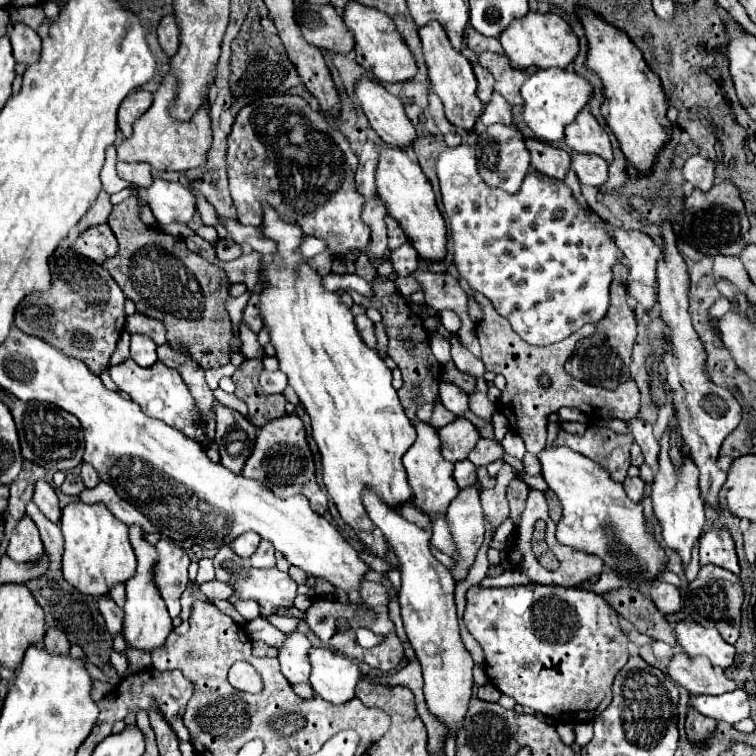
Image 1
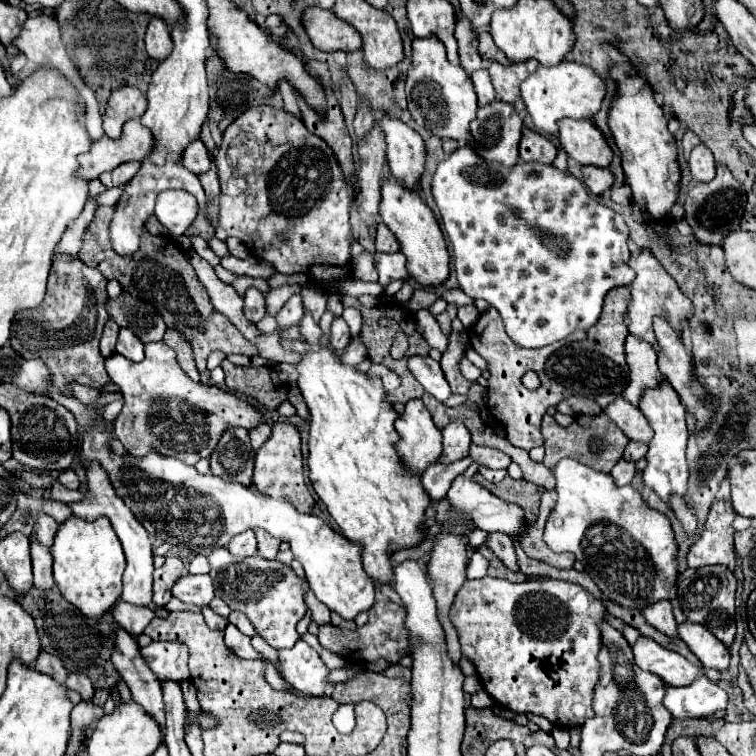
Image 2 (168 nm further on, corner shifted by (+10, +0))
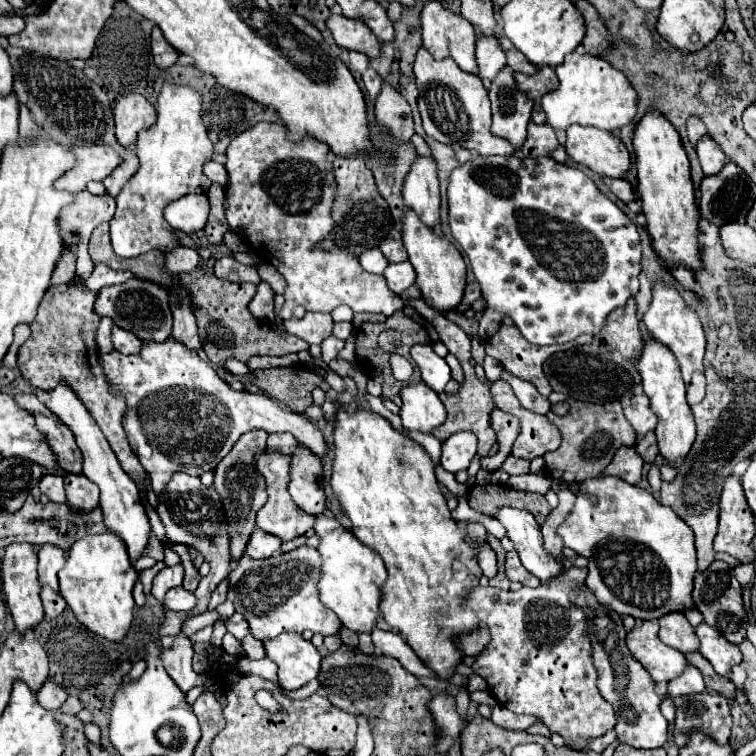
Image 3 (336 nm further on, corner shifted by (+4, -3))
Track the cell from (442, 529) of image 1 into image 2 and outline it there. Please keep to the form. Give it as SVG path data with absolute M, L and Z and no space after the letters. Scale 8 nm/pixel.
M465 457L457 463L451 463L451 465L443 465L443 463L431 465L421 477L421 485L427 491L431 503L437 503L437 501L445 499L445 493L449 491L449 485L451 485L453 477L457 477L461 471L465 471L471 463L473 461L469 457Z

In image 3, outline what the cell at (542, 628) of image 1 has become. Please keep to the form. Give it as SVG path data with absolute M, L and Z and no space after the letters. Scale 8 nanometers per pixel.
M569 568L559 580L553 580L547 586L521 588L517 592L477 586L467 596L467 606L489 626L491 632L491 642L487 650L477 656L473 670L489 684L489 692L501 706L515 714L531 714L539 718L553 734L563 736L577 750L583 750L589 740L595 740L615 728L615 712L611 704L601 698L597 688L597 672L591 662L591 642L587 638L585 614L569 602L569 590L575 590L577 582L585 582L585 578L587 568Z

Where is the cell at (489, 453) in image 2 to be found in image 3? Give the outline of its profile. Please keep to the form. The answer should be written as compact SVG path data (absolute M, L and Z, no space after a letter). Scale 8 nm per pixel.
M507 456L505 464L501 466L507 474L527 474L529 472L529 460L519 460L515 456Z

